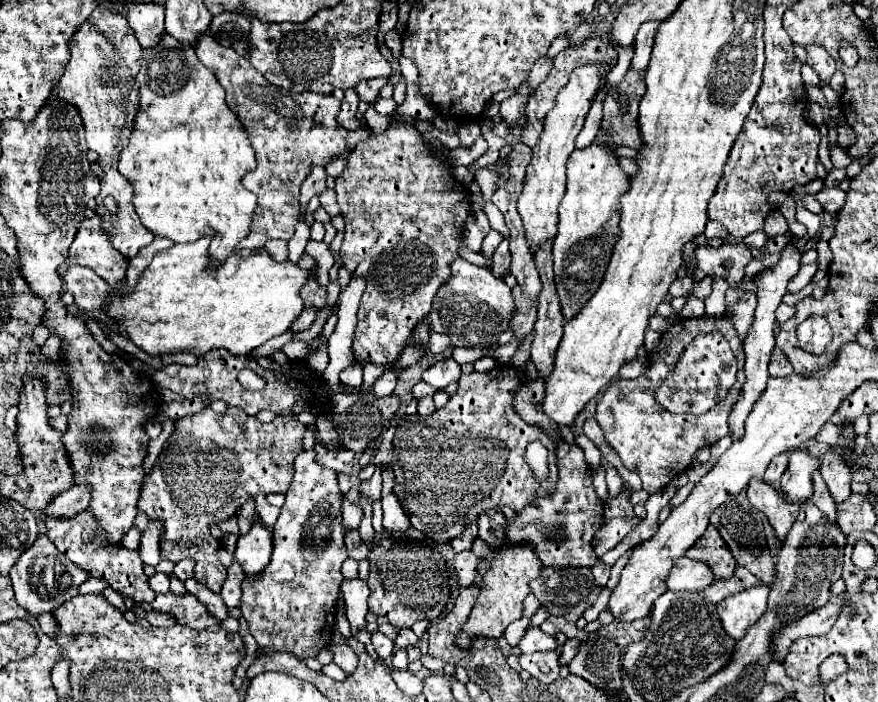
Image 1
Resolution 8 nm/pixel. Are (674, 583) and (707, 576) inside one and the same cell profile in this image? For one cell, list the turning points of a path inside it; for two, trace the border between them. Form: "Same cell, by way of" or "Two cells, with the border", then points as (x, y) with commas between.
Same cell, by way of (691, 580)

